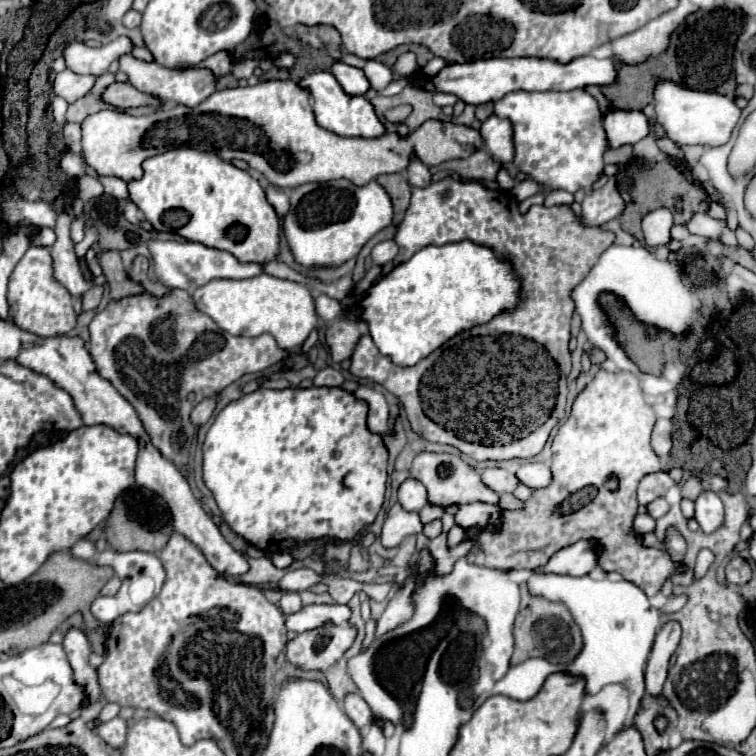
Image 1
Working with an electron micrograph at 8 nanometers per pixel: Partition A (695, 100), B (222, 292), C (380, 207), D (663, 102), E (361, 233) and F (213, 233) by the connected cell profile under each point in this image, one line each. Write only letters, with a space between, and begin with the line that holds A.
A D
B
C E
F

